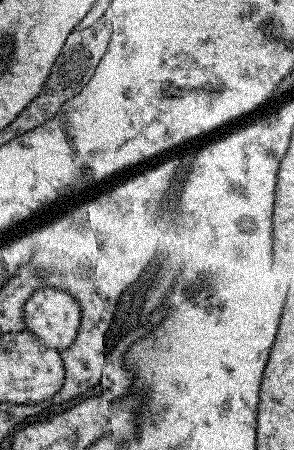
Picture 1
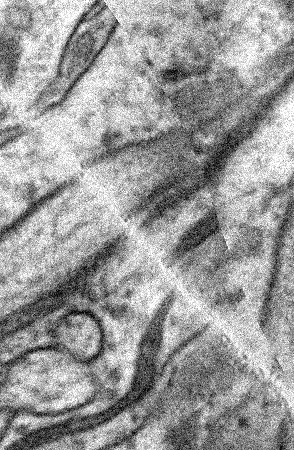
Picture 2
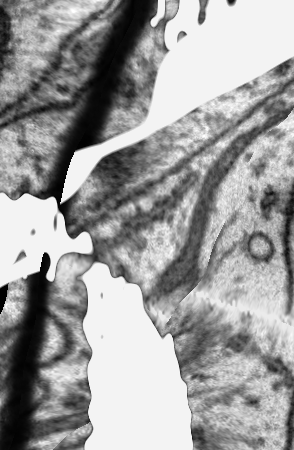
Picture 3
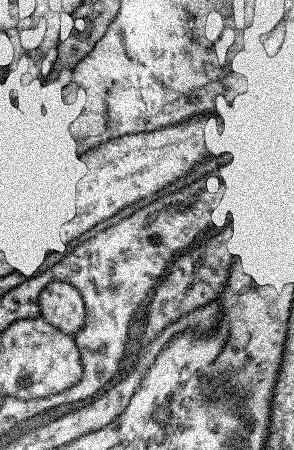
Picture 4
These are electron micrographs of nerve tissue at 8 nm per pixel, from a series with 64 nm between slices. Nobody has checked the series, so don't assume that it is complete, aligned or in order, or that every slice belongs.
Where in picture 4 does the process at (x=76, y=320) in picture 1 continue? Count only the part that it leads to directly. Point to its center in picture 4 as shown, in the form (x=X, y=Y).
(x=60, y=303)

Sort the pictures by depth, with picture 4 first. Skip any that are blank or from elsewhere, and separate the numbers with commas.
4, 2, 3, 1

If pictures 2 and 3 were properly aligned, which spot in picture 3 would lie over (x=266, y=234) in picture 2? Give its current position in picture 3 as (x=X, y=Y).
(x=275, y=241)

